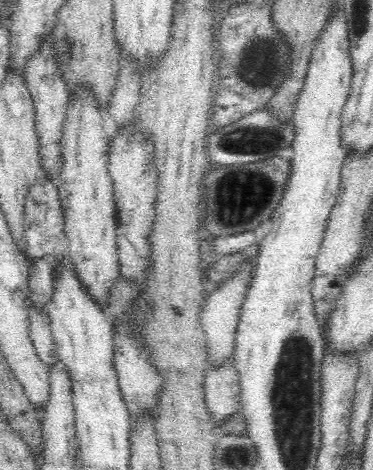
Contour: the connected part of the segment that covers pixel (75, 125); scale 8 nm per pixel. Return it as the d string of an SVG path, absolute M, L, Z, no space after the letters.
M90 86L70 94L61 132L61 163L56 187L64 210L64 231L69 239L68 260L89 294L103 303L115 276L119 274L117 207L109 174L110 136L103 131L104 109Z

